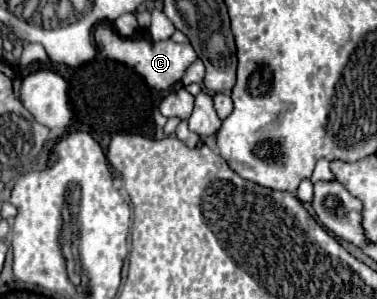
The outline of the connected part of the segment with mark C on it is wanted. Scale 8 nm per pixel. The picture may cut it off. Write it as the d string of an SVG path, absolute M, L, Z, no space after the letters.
M100 21L96 25L96 29L93 30L93 36L96 47L98 47L98 53L102 57L120 61L128 67L136 69L148 81L148 85L152 85L152 89L156 89L156 91L170 89L174 83L178 83L184 77L186 69L196 61L196 53L194 53L190 43L174 43L170 39L150 43L150 41L144 41L144 39L120 37L114 31L113 24L108 21Z

